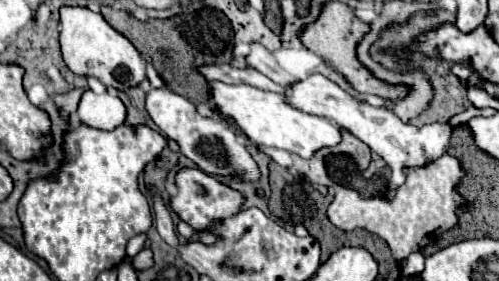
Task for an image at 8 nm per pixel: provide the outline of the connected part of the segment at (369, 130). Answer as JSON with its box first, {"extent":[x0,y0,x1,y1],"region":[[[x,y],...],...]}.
{"extent":[287,75,453,189],"region":[[[311,75],[305,81],[295,83],[291,87],[291,95],[287,99],[297,109],[311,113],[311,115],[317,115],[317,117],[329,119],[329,121],[337,123],[339,127],[351,131],[365,145],[369,145],[371,151],[375,151],[389,165],[389,169],[391,169],[391,179],[389,179],[391,189],[399,187],[405,181],[405,169],[425,167],[431,161],[443,157],[449,149],[449,141],[451,141],[451,133],[453,133],[451,125],[434,122],[419,128],[415,125],[409,125],[409,123],[403,123],[393,111],[389,111],[385,107],[373,107],[369,103],[355,99],[353,95],[349,95],[337,83],[329,81],[323,75]]]}

